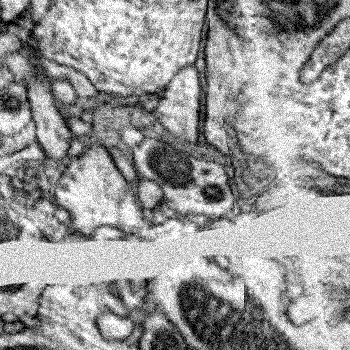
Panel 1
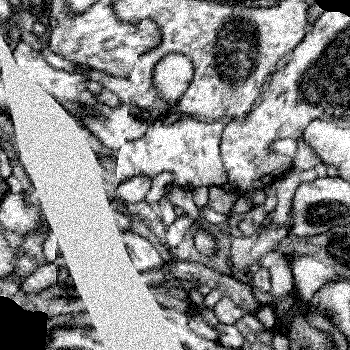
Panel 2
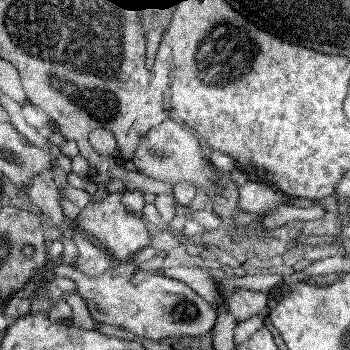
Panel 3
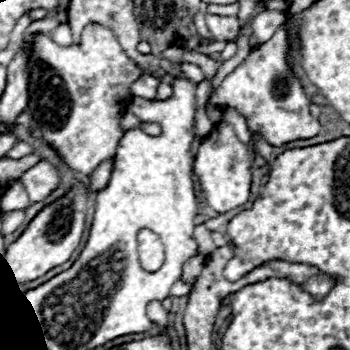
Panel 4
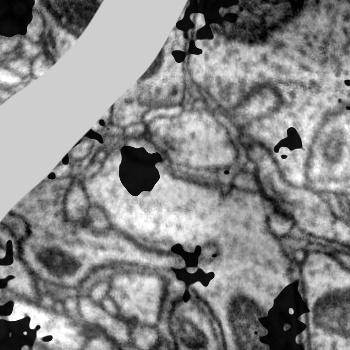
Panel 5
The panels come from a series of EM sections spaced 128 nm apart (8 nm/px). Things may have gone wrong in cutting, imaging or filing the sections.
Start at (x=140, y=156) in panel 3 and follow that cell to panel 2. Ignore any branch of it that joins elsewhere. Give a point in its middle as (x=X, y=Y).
(x=191, y=152)

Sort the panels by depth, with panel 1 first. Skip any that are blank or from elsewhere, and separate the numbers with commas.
1, 4, 5, 3, 2

